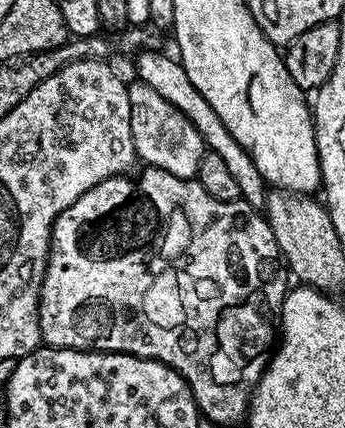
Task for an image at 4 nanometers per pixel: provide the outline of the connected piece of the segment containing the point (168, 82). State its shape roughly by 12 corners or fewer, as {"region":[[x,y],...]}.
{"region":[[145,52],[142,80],[193,125],[239,183],[264,207],[267,183],[227,132],[215,108],[187,80],[176,57]]}

